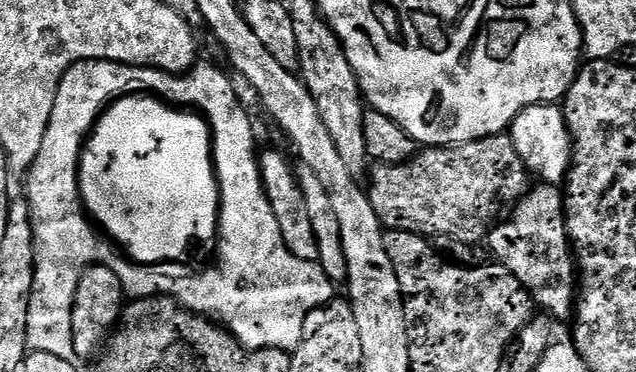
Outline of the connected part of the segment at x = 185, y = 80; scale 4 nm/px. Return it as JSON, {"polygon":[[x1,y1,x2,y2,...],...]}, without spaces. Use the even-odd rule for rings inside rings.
{"polygon":[[201,65,187,75,159,74,156,79,158,88,167,96,195,100,195,104,210,114,213,129,218,129,218,171,217,177,222,184,222,193,226,193,220,202,226,213,222,213,220,227,222,235,222,253,216,257,217,267,211,267,199,278,188,279,177,301,183,308,198,316,214,320,227,332,237,338,239,344,247,352,289,352,298,349,303,339,304,323,308,314,320,310,335,300,335,282,331,281,322,266,313,261,301,261,292,255,290,248,284,243,284,235,280,231,280,223,276,223,276,215,266,198,262,186,259,150,254,150,254,125,234,90,234,85,218,69,210,65]]}

